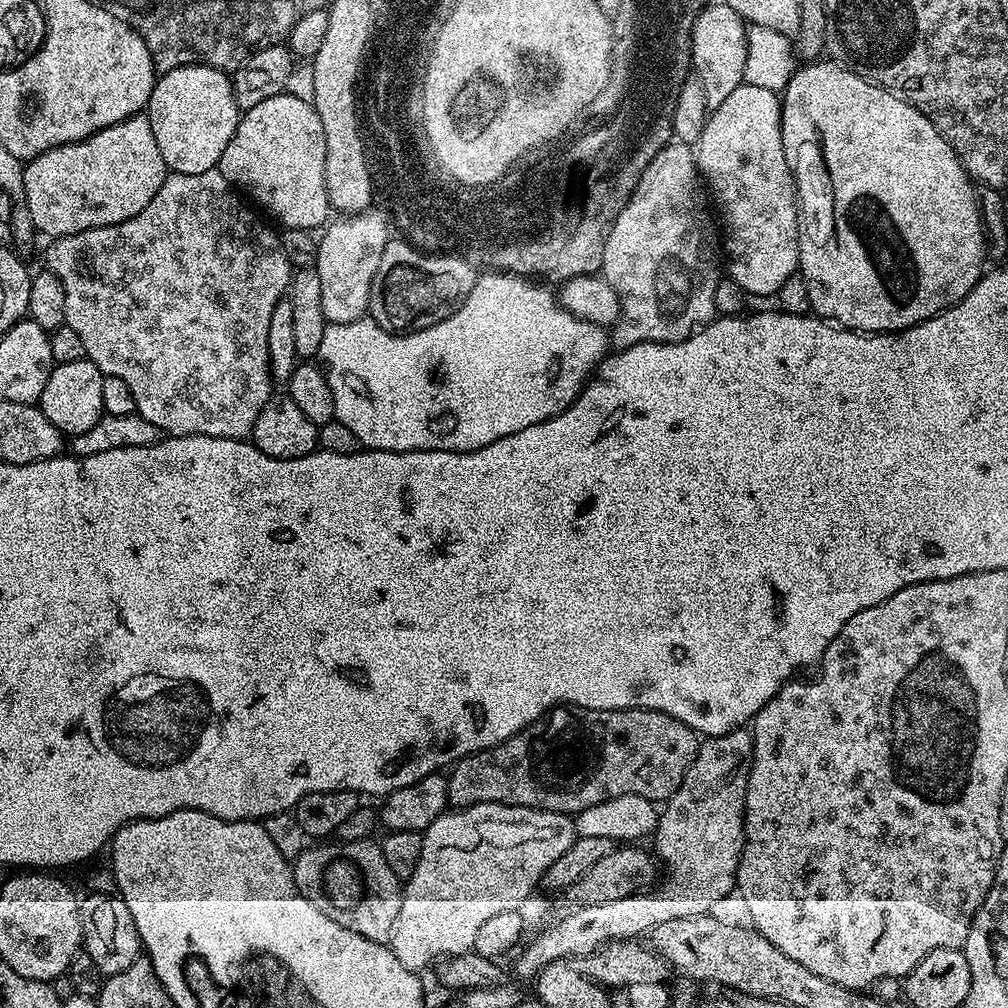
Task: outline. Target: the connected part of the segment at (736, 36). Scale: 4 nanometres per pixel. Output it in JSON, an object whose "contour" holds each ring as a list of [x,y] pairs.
{"contour":[[[723,2],[709,3],[694,22],[691,67],[709,101],[719,102],[730,98],[730,94],[742,82],[742,69],[746,66],[748,28],[740,26],[742,19],[739,14],[732,12],[730,6]]]}

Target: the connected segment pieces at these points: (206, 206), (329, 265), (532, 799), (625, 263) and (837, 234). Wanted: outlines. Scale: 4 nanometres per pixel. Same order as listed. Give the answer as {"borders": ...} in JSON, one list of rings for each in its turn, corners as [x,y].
{"borders":[[[[219,170],[202,174],[173,172],[165,175],[154,198],[134,218],[121,224],[98,226],[78,234],[64,235],[53,239],[46,254],[49,271],[54,273],[63,286],[65,325],[82,341],[87,359],[93,360],[105,376],[122,378],[134,394],[136,412],[146,422],[160,428],[161,433],[173,436],[231,436],[244,438],[251,433],[261,410],[268,405],[273,395],[273,381],[268,371],[268,347],[266,334],[270,334],[270,314],[274,306],[287,293],[292,283],[294,267],[280,245],[277,229],[271,223],[263,224],[230,187],[228,179]]],[[[365,210],[345,215],[334,224],[329,223],[323,229],[324,237],[320,236],[316,245],[314,267],[318,274],[318,283],[322,286],[320,309],[328,324],[349,324],[361,319],[368,308],[368,295],[374,274],[378,270],[378,262],[384,253],[386,242],[390,238],[390,220],[383,211]]],[[[557,706],[547,714],[535,720],[530,726],[526,726],[517,736],[511,736],[506,742],[502,742],[493,748],[484,748],[480,752],[471,752],[451,765],[448,777],[448,803],[456,808],[469,808],[475,804],[509,804],[510,806],[522,806],[523,808],[537,808],[547,812],[562,812],[575,814],[586,810],[590,806],[598,806],[598,802],[606,802],[610,798],[618,798],[622,794],[634,794],[653,802],[666,802],[682,786],[682,778],[686,778],[686,770],[696,757],[698,747],[697,733],[690,726],[678,722],[678,718],[667,716],[665,712],[651,712],[648,708],[615,708],[614,710],[598,710],[597,708],[578,708]]],[[[669,142],[664,148],[661,148],[658,154],[654,154],[654,158],[650,162],[650,166],[646,166],[646,170],[642,170],[642,178],[638,178],[638,186],[634,190],[634,194],[630,198],[630,202],[626,202],[626,206],[622,210],[622,214],[618,214],[618,218],[614,222],[614,226],[608,235],[606,242],[606,250],[604,251],[604,267],[602,275],[606,282],[614,288],[614,294],[618,294],[620,299],[620,318],[616,321],[610,332],[610,340],[616,343],[617,349],[629,348],[635,344],[677,344],[679,340],[685,340],[687,336],[701,329],[706,324],[711,324],[717,315],[714,304],[715,288],[722,279],[722,240],[716,237],[716,228],[718,232],[718,224],[712,221],[713,209],[710,207],[709,197],[706,195],[705,185],[702,183],[700,169],[696,166],[696,154],[689,148],[689,145],[679,142]]],[[[808,62],[803,66],[797,67],[793,71],[790,82],[784,88],[782,93],[782,107],[780,109],[780,129],[782,130],[782,146],[784,153],[788,159],[788,165],[792,171],[792,179],[796,181],[796,194],[798,197],[798,211],[800,214],[800,267],[799,275],[803,276],[806,282],[806,290],[810,292],[810,302],[812,303],[811,311],[817,317],[823,318],[825,321],[831,322],[833,325],[839,326],[844,330],[851,330],[861,334],[895,334],[897,332],[905,332],[908,328],[913,328],[915,324],[920,324],[923,320],[928,320],[932,316],[937,316],[939,312],[944,312],[948,308],[954,307],[962,298],[966,298],[966,294],[970,294],[970,290],[980,281],[981,276],[986,271],[986,231],[984,222],[981,219],[981,207],[978,203],[978,192],[974,187],[973,181],[970,179],[968,172],[960,164],[960,160],[954,154],[954,150],[948,143],[936,133],[936,128],[927,120],[914,105],[901,100],[899,96],[895,96],[893,92],[887,92],[885,88],[879,88],[876,84],[871,84],[868,80],[864,80],[857,72],[850,68],[844,67],[843,64],[835,62]]]]}

